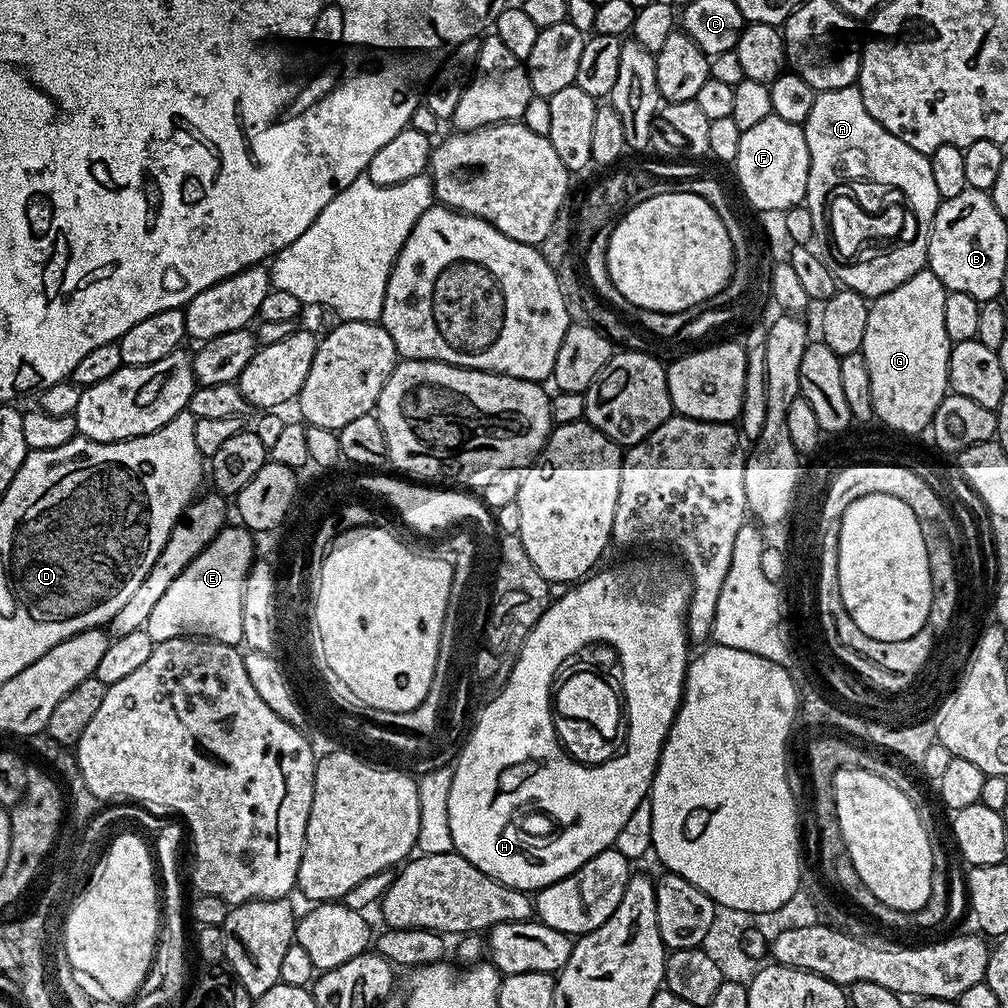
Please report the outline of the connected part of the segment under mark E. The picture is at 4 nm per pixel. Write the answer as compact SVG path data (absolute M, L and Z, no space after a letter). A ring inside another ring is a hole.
M243 526L235 527L223 527L202 550L202 554L198 554L198 558L194 558L194 562L190 562L190 566L186 566L186 570L182 570L174 582L170 582L146 625L153 645L179 636L217 640L233 646L243 641L242 590L254 563L254 536Z

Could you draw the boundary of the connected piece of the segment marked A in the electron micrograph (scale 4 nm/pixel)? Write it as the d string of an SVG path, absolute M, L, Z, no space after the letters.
M856 86L817 92L814 106L810 106L810 114L802 127L806 146L810 150L810 170L804 204L811 210L811 217L814 218L814 226L817 229L823 225L820 210L824 192L851 181L854 172L864 172L894 182L897 191L902 193L918 222L916 243L901 248L900 252L892 252L892 255L885 255L883 259L847 263L844 266L827 256L824 258L826 270L830 270L830 274L834 274L834 278L843 287L862 294L865 298L890 294L890 290L898 290L898 286L914 278L914 274L925 271L928 263L928 235L932 229L932 219L941 202L938 186L934 182L934 173L930 171L928 156L914 150L914 146L906 146L902 138L894 138L894 134L890 134L882 125L874 122L874 118L870 118L862 102L860 89Z

